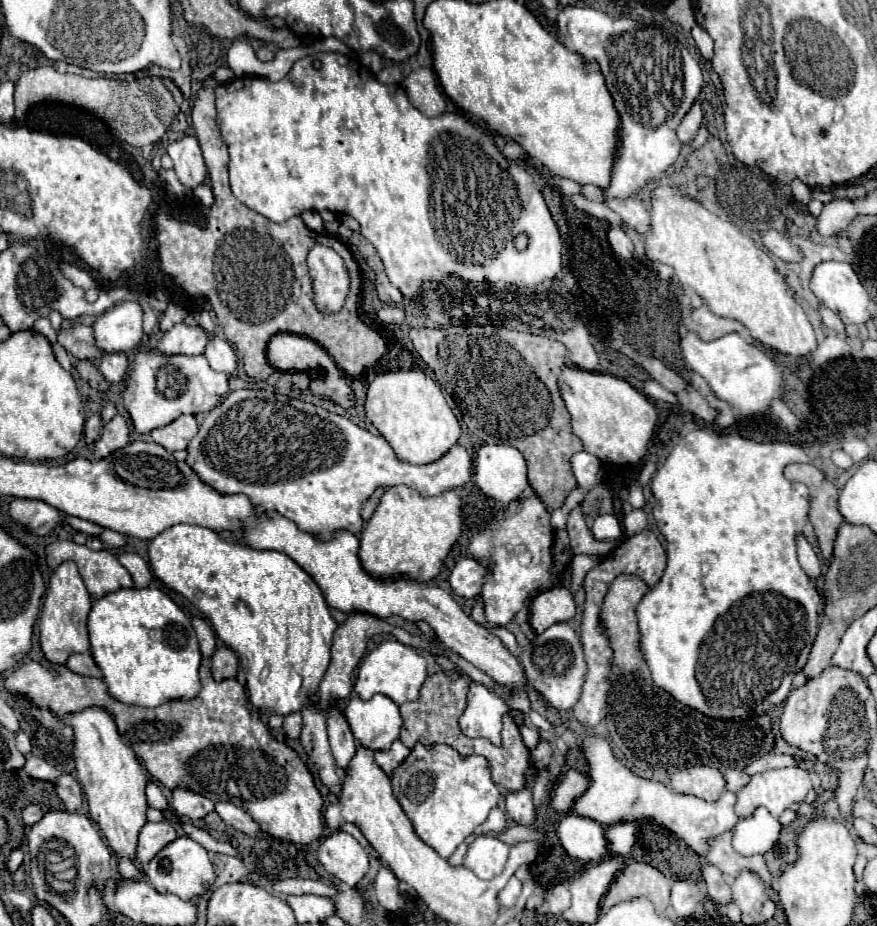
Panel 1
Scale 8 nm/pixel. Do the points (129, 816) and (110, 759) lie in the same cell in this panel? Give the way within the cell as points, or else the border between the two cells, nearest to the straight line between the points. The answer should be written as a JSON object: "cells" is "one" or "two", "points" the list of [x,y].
{"cells":"one","points":[[116,791]]}

